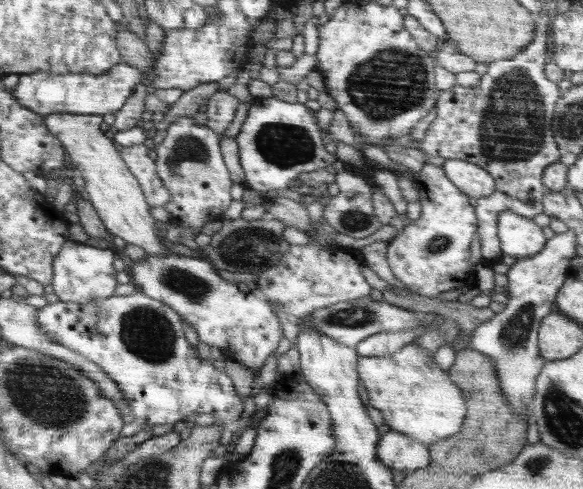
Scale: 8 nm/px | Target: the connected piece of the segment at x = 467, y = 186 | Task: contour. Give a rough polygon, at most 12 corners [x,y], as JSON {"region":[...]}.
{"region":[[447,159],[441,168],[466,195],[494,194],[496,180],[478,164]]}

